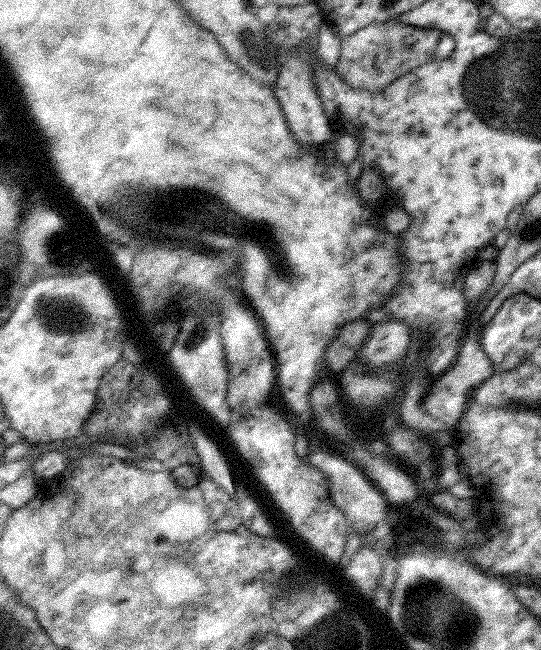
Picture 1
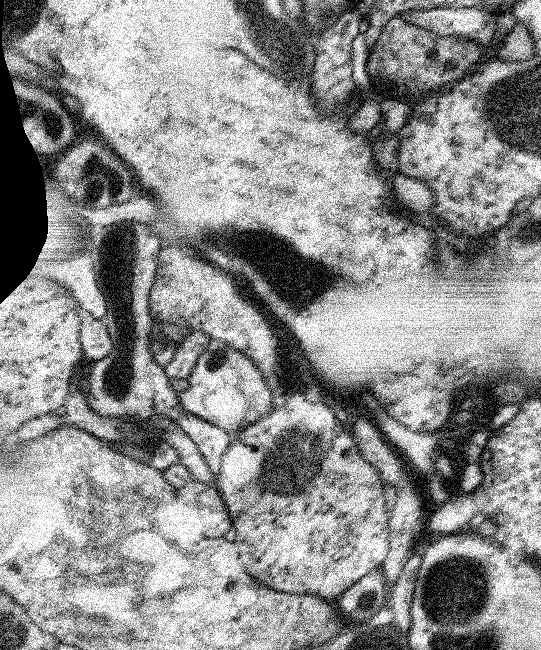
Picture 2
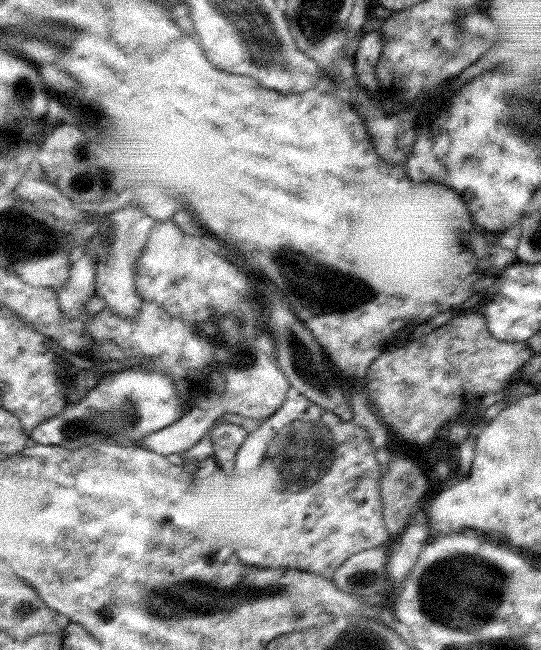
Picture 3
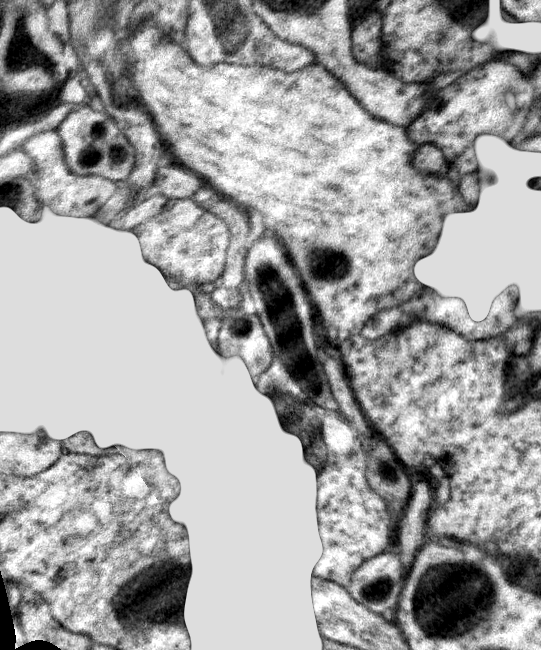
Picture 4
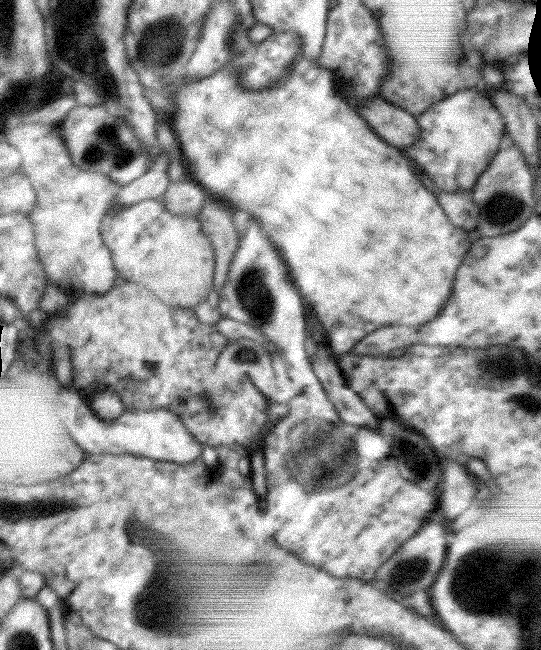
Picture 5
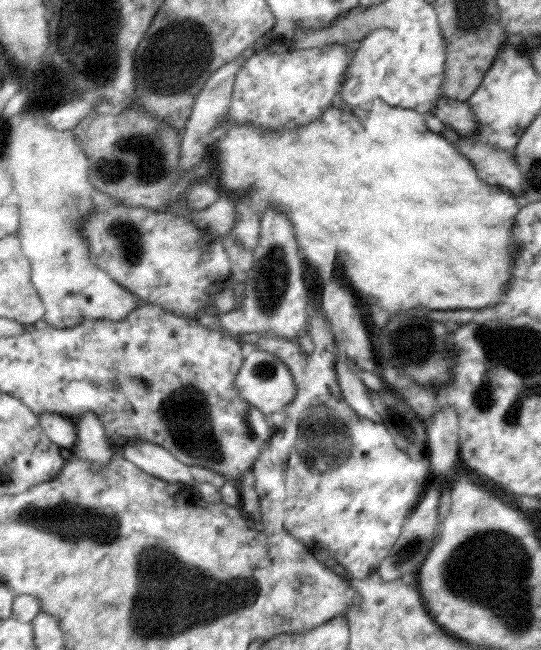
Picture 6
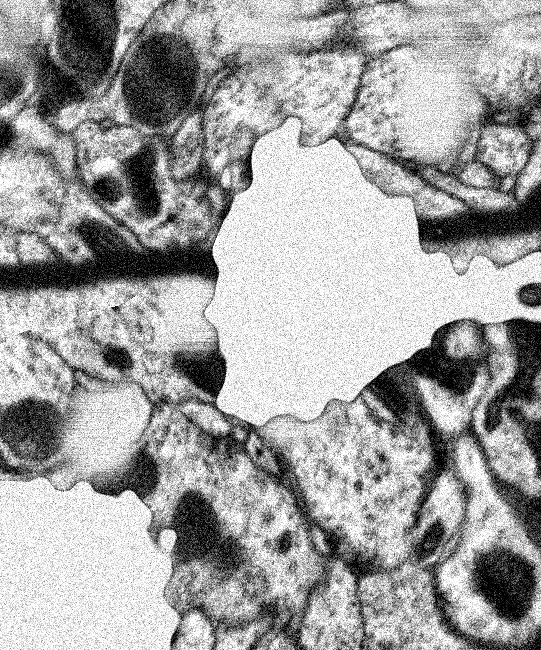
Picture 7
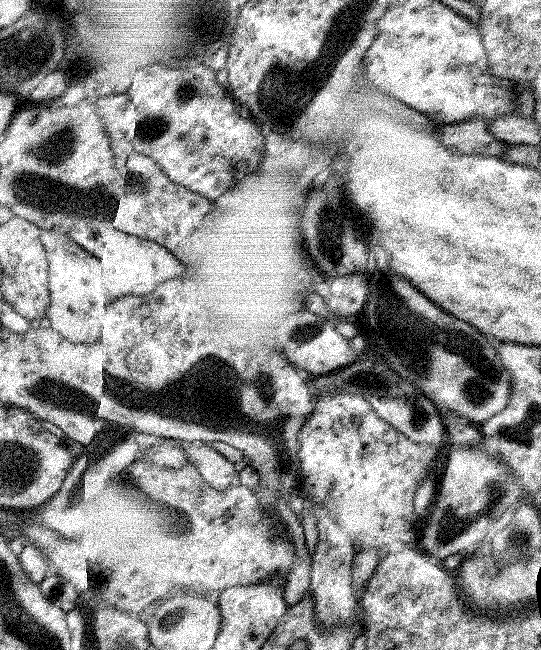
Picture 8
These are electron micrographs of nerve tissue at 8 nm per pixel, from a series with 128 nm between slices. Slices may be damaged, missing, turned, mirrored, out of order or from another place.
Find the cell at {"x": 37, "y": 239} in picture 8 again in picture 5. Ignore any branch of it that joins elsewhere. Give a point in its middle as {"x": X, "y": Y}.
{"x": 7, "y": 250}

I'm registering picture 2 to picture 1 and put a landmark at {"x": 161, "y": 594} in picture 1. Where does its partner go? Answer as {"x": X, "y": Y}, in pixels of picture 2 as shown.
{"x": 152, "y": 591}

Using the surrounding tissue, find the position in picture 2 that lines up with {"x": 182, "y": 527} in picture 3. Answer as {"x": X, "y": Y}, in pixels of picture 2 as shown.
{"x": 187, "y": 537}

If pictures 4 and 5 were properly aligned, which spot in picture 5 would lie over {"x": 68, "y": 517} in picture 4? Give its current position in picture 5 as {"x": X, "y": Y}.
{"x": 80, "y": 520}

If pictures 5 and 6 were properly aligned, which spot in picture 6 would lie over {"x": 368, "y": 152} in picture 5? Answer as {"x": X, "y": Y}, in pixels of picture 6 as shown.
{"x": 399, "y": 138}

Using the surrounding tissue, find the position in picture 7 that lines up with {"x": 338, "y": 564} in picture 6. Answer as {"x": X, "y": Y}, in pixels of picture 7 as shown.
{"x": 348, "y": 567}

